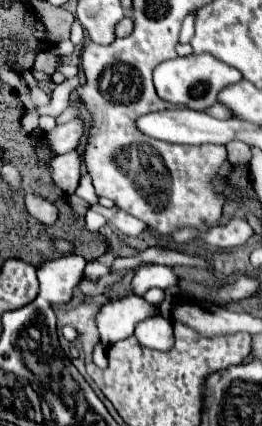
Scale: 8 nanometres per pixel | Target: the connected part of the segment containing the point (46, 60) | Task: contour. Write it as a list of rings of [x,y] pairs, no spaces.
[[[41,51],[41,53],[35,57],[33,69],[43,71],[43,73],[47,73],[47,75],[53,75],[59,65],[61,65],[61,57],[59,57],[59,55],[55,55],[55,53],[51,53],[51,51]]]

